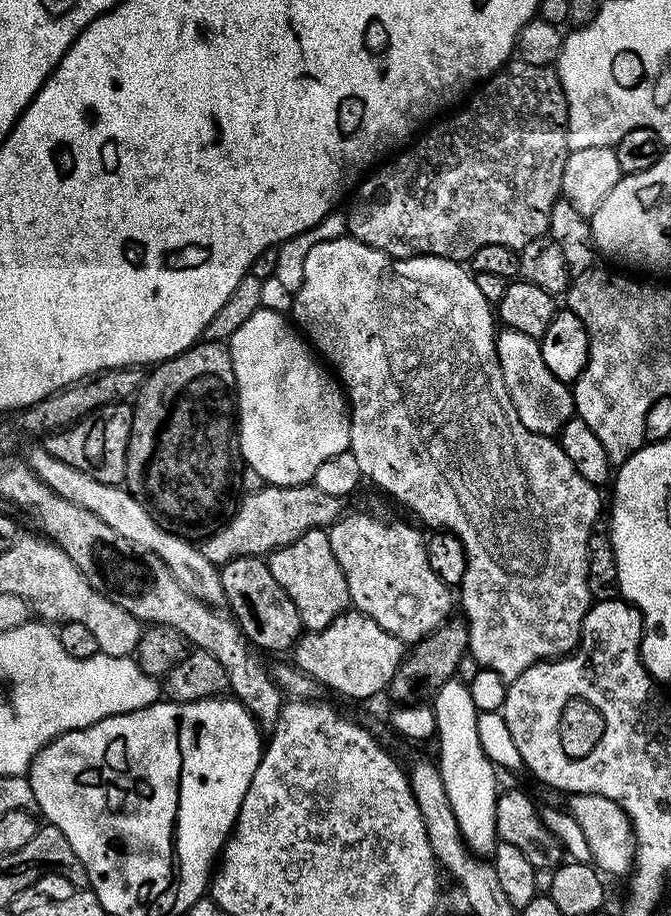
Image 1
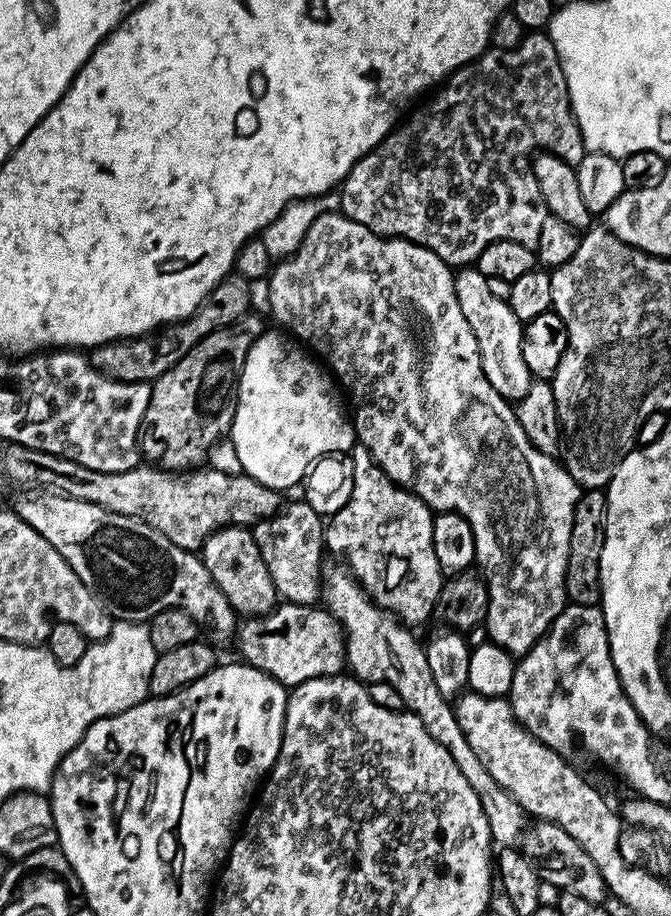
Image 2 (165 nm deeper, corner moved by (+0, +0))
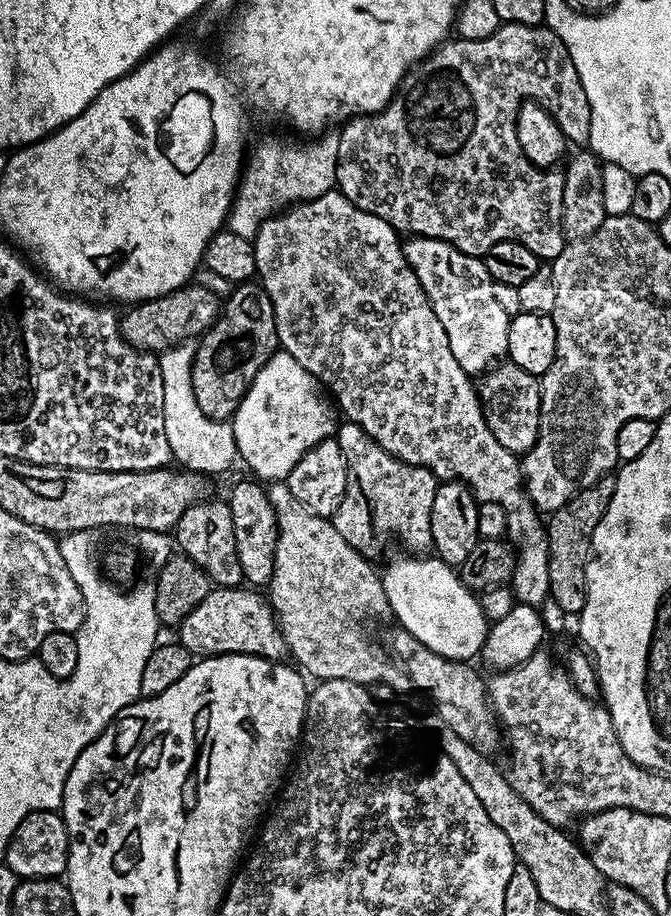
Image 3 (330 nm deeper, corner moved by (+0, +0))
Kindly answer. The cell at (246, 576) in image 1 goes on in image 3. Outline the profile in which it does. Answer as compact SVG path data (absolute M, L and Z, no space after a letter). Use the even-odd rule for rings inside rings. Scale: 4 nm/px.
M205 499L190 506L182 518L178 518L174 529L174 544L181 553L189 556L211 578L213 585L235 588L244 580L242 562L238 562L238 546L234 542L234 522L230 506L223 499Z

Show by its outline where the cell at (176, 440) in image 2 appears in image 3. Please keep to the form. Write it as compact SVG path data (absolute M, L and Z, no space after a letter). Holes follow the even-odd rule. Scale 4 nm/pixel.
M256 282L235 285L223 301L220 319L199 337L195 347L194 398L209 418L231 421L260 367L278 351L274 306L266 290Z

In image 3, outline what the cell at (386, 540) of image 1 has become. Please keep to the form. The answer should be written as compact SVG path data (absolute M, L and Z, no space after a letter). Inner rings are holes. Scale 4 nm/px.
M341 423L334 438L338 446L342 446L348 463L346 494L336 515L331 517L338 534L342 534L354 550L369 558L376 558L392 539L401 540L409 553L427 553L424 551L432 548L430 506L438 483L436 475L422 466L394 458L394 454L382 450L357 424Z

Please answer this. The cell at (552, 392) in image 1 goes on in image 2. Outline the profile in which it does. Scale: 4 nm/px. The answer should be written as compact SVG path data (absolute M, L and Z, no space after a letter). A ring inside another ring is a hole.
M464 266L455 273L458 306L462 306L462 314L466 314L466 322L470 322L470 330L474 330L474 338L478 338L478 350L482 358L482 370L504 399L519 402L530 390L534 379L532 371L526 366L526 358L522 358L522 338L524 324L510 310L508 301L494 298L488 285L488 277L483 276L475 266Z

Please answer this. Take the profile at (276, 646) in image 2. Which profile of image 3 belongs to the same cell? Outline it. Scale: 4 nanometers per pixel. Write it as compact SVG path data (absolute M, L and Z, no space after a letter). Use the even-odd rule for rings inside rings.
M244 586L213 587L206 598L178 626L178 643L200 658L209 656L260 656L264 660L280 662L285 659L284 636L276 623L272 605L256 590Z

